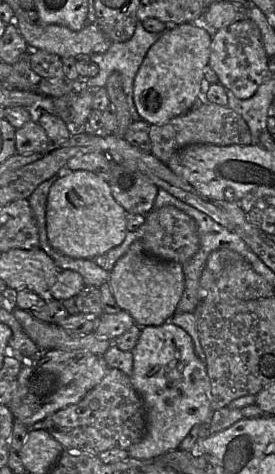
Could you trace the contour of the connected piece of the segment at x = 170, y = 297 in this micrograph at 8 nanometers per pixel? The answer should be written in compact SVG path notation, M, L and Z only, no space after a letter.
M134 241L109 273L108 284L122 311L128 312L137 326L158 326L176 313L185 290L183 267L146 253L142 241Z

